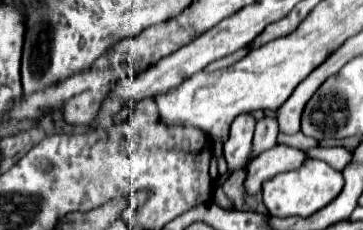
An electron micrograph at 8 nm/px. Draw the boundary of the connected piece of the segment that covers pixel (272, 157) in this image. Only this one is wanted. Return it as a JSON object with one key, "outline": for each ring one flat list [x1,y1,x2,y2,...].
{"outline":[[275,145,269,151,261,153,257,159,253,159,247,165,247,181,245,181,245,189,247,193,259,193,261,191,261,183,265,179,271,179,273,175,285,173,285,171,293,171,299,169,305,161,307,161,307,153,289,145]]}

